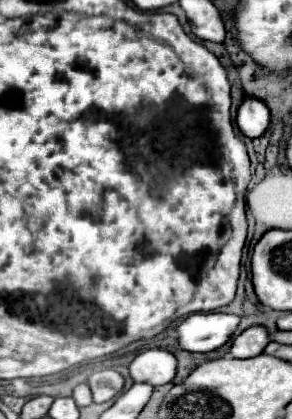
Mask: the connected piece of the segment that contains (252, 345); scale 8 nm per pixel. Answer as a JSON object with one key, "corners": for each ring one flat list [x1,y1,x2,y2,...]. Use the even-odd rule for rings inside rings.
{"corners":[[250,326,240,336,234,338,230,356,232,358,252,358,264,352,270,342,270,334,264,326]]}

